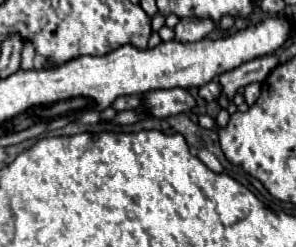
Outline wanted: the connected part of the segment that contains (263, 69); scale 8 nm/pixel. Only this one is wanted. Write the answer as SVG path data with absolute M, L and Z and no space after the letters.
M265 55L259 59L251 59L239 67L235 67L235 71L229 71L227 75L221 75L219 81L223 85L223 93L229 97L230 104L227 111L230 115L237 111L237 106L232 102L233 95L237 93L239 87L247 87L249 83L263 83L263 79L267 79L267 75L279 65L279 59L275 55Z

